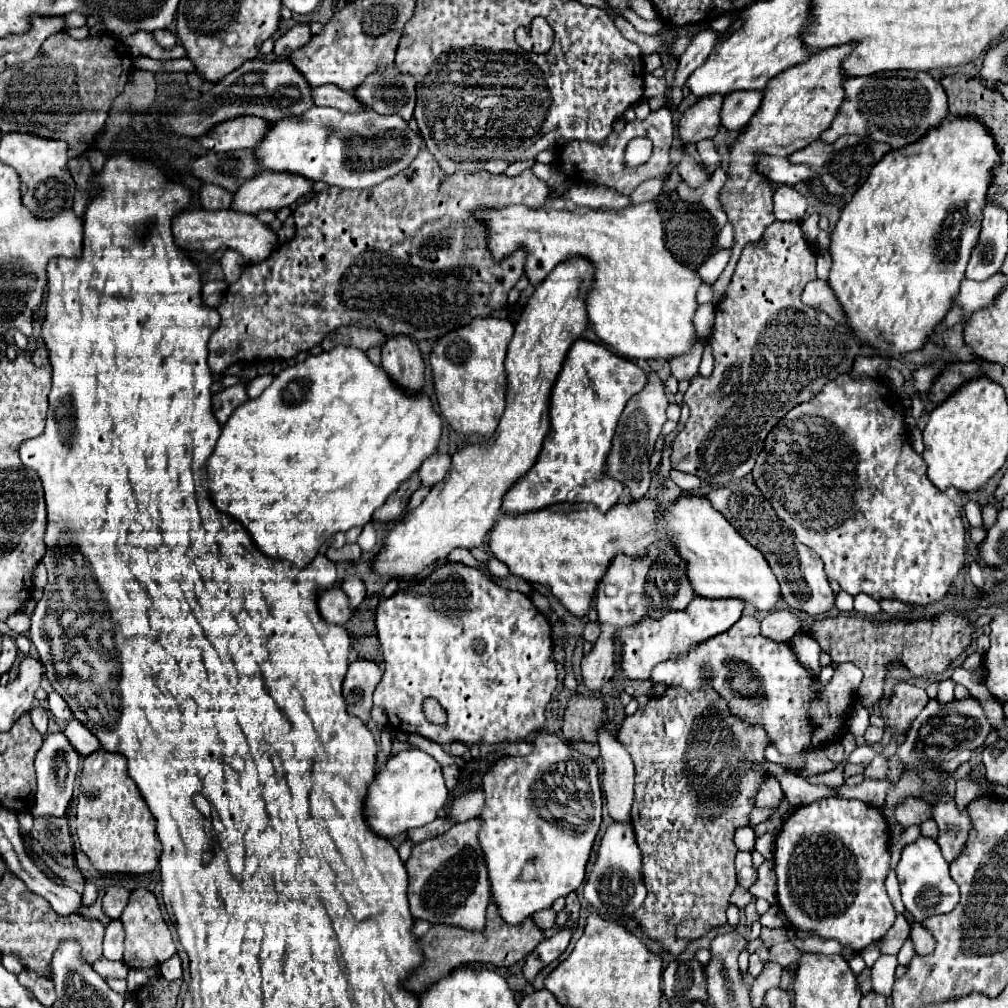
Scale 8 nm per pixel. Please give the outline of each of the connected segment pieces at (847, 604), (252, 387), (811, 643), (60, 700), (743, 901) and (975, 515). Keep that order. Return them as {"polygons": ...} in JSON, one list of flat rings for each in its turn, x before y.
{"polygons":[[[840,591,836,595,836,609,840,613,854,613,854,597,846,591]],[[262,375,262,377,256,377,256,379,252,379,252,383,248,385,248,393,250,393,250,397,254,399,254,397,258,397,270,383,272,383,272,375]],[[798,631,798,633,794,633,794,637,788,643,790,643,794,655,798,657,798,661,808,669,808,673,812,677,818,677,818,673,820,673,820,661,818,661,820,645,818,645,818,641,812,635,808,635,806,631]],[[52,691,52,693,48,695,48,709,50,709,50,713,52,713,56,719,60,719,60,721,72,719,72,711,70,711,68,703,66,703,64,697,58,695,56,691]],[[738,889,734,895,732,895,732,903,736,903,740,909,744,909,750,901,754,901,754,895,750,893,750,891,746,891,746,889]],[[968,501,966,503,964,513,966,513,966,519,968,519,968,523,972,527,980,527,982,525,982,511,980,511,980,507,974,501]]]}

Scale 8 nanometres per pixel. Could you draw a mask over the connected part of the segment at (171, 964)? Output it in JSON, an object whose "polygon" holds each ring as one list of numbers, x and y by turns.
{"polygon":[[174,955,174,957,170,957,168,961,164,961,164,963,160,965,160,973,162,973,162,977,168,979,168,981,180,979,180,977,182,977,182,963,180,963,180,957]]}

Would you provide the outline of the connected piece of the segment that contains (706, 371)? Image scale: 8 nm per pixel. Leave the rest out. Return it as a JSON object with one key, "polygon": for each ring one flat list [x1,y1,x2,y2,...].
{"polygon":[[704,342,704,351,702,355,702,363,700,363,700,375,708,377,714,368,714,357,708,342]]}

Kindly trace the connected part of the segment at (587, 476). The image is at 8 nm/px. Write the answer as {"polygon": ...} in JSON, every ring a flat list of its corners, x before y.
{"polygon":[[578,339,566,355,564,369,550,397,550,433,544,439,544,447,536,465,502,503,504,513,526,513,548,507,552,503,588,501,602,513,618,503,622,495,622,483,606,473,606,459,612,449,618,419,628,399,644,387,646,373,632,361,610,353,606,347]]}

